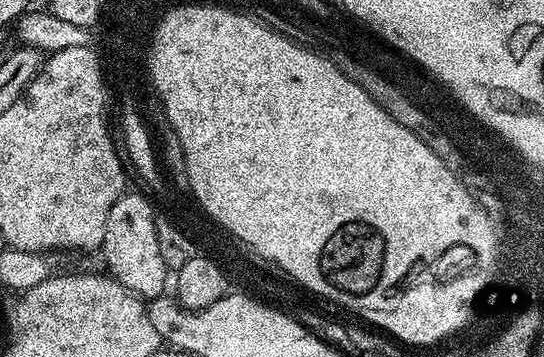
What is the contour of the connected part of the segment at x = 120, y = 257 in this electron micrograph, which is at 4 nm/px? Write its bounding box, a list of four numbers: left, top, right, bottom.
[102,194,170,300]

